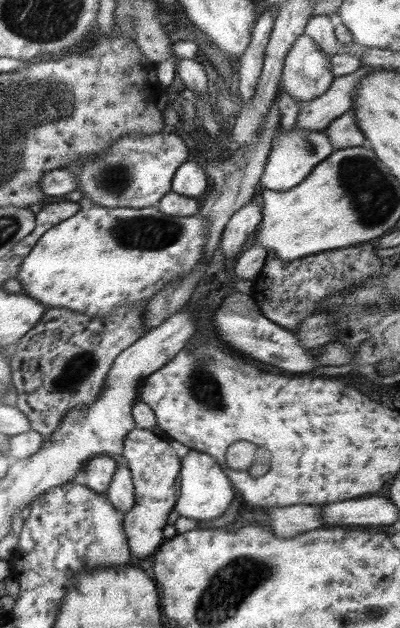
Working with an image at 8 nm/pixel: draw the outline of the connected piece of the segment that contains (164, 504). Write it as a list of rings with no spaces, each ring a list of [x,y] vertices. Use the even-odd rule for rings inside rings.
[[[132,428],[124,438],[123,462],[131,471],[134,484],[134,505],[124,514],[123,527],[132,555],[146,557],[166,540],[162,531],[168,515],[176,505],[176,477],[180,475],[181,461],[167,438],[155,432]]]

